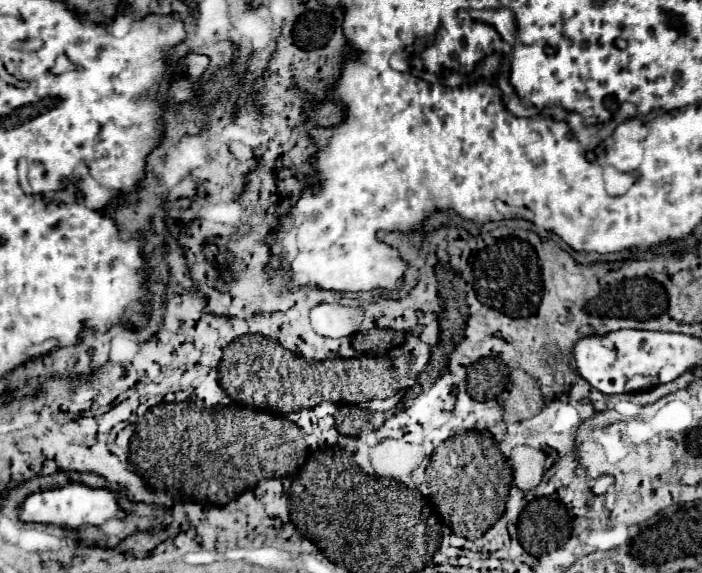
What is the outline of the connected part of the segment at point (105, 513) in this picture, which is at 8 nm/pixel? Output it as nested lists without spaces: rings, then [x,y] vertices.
[[[70,483],[70,487],[34,493],[26,499],[24,507],[20,509],[22,521],[36,521],[36,523],[54,523],[64,527],[80,527],[80,525],[96,525],[100,527],[108,519],[120,519],[124,511],[118,507],[116,497],[108,489],[90,489],[82,483]]]

